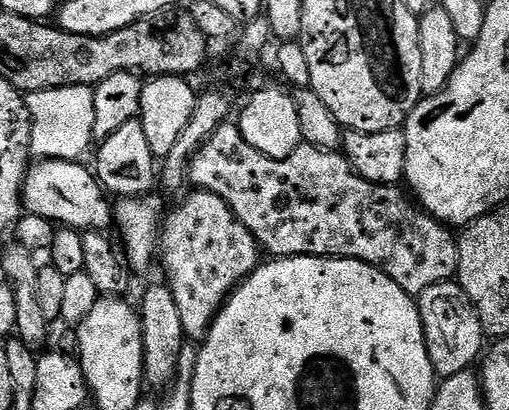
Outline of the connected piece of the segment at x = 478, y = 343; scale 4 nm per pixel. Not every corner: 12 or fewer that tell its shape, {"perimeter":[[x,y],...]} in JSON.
{"perimeter":[[434,284],[416,301],[435,375],[469,369],[482,322],[462,287]]}

